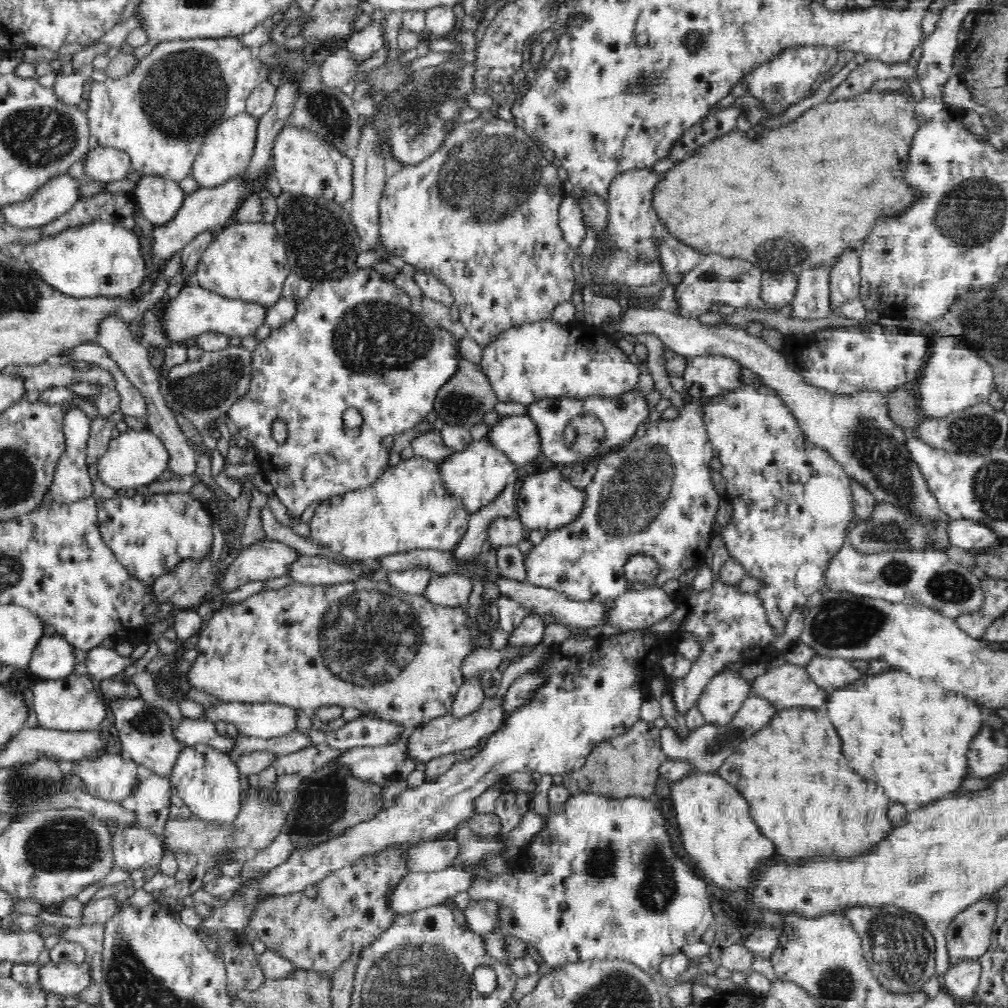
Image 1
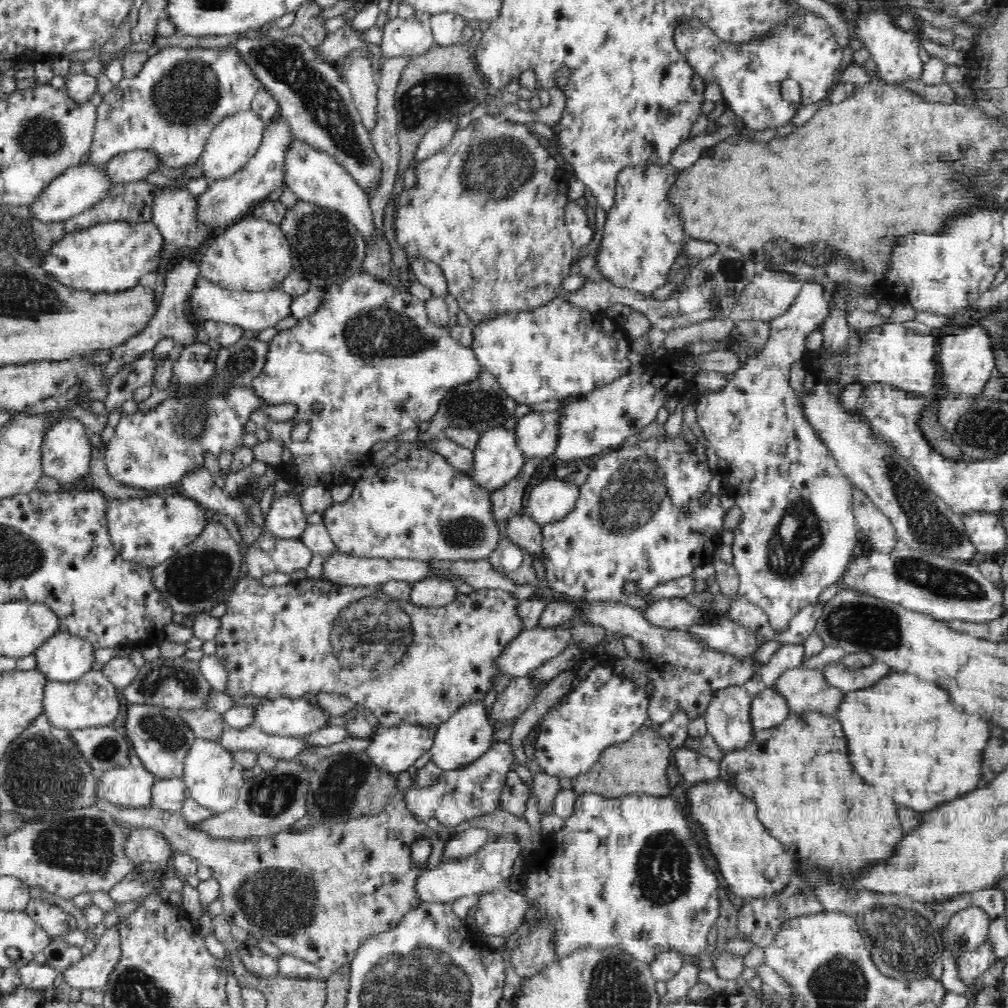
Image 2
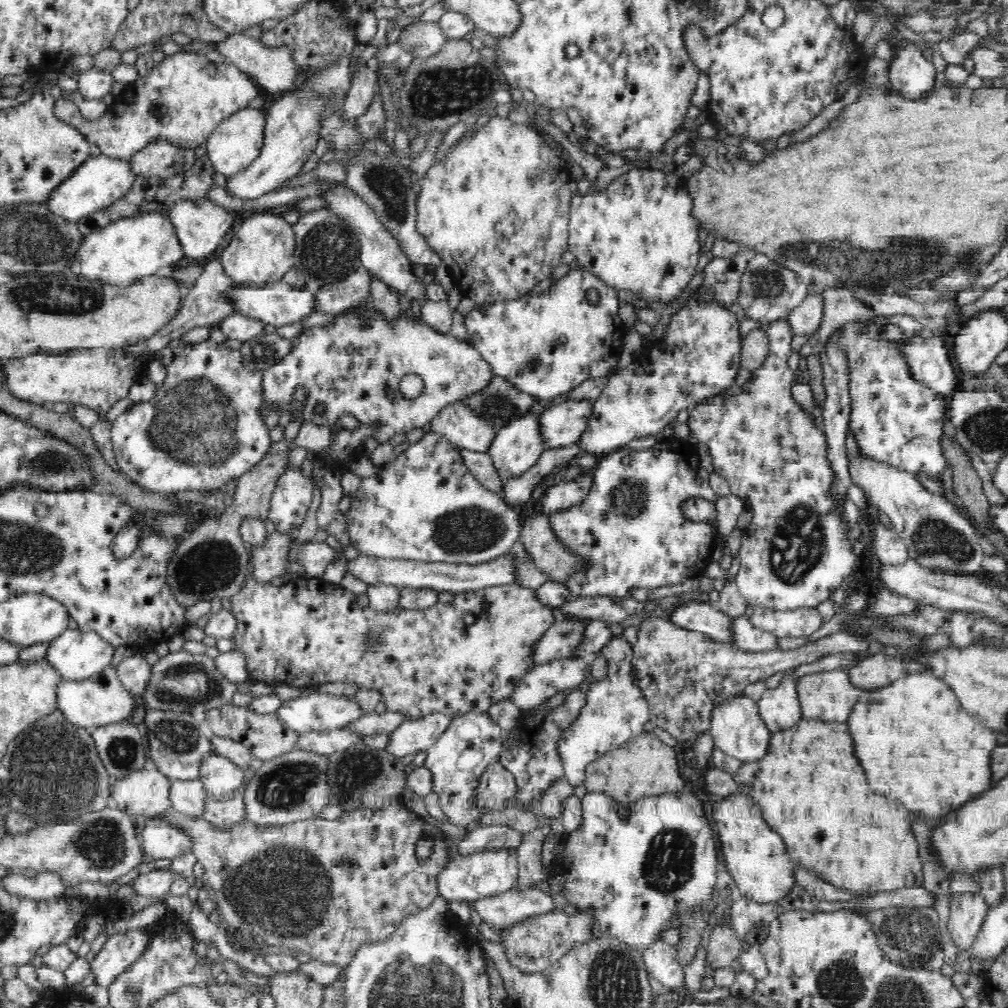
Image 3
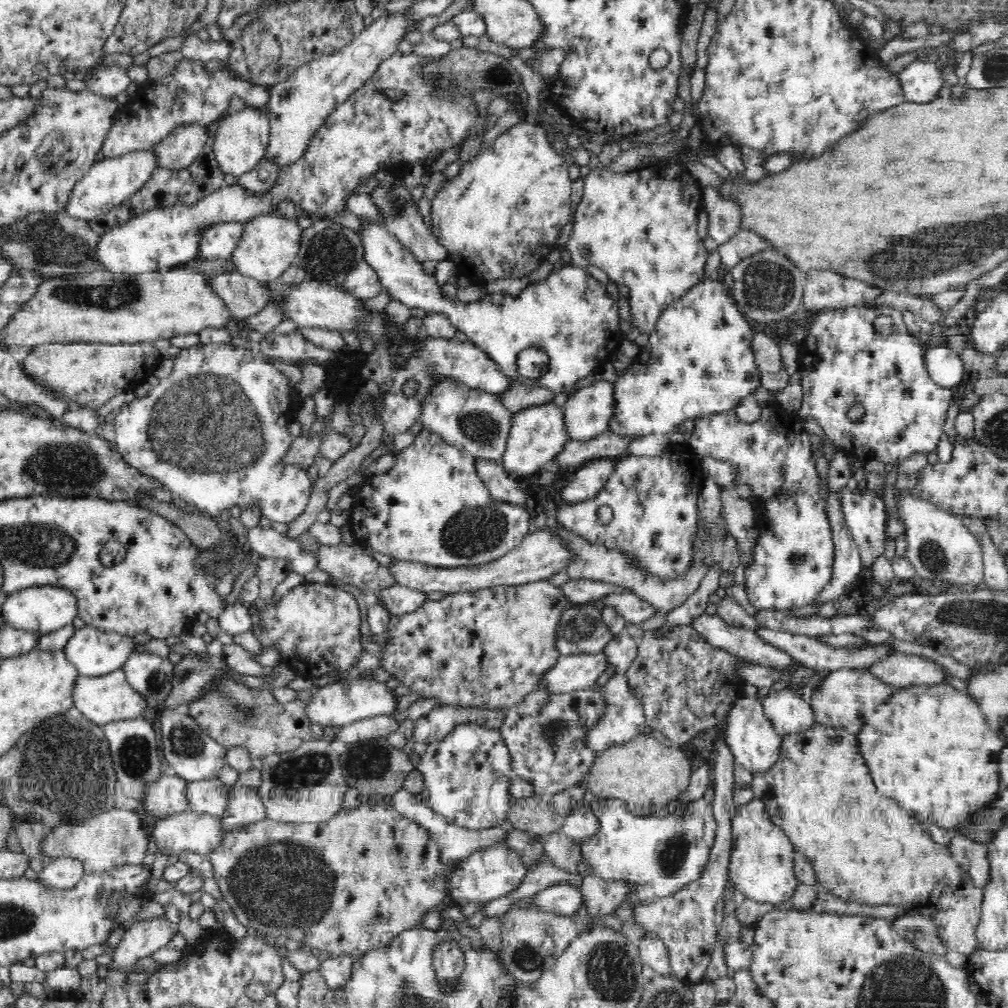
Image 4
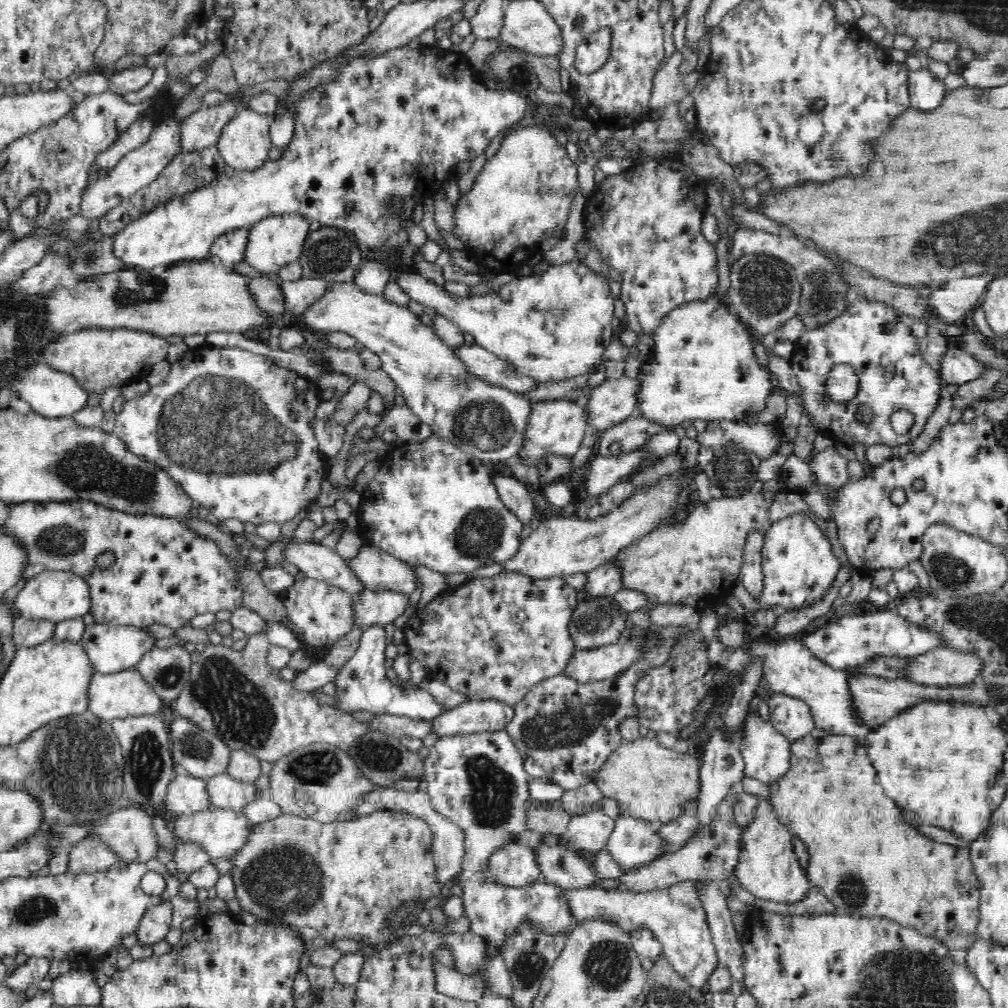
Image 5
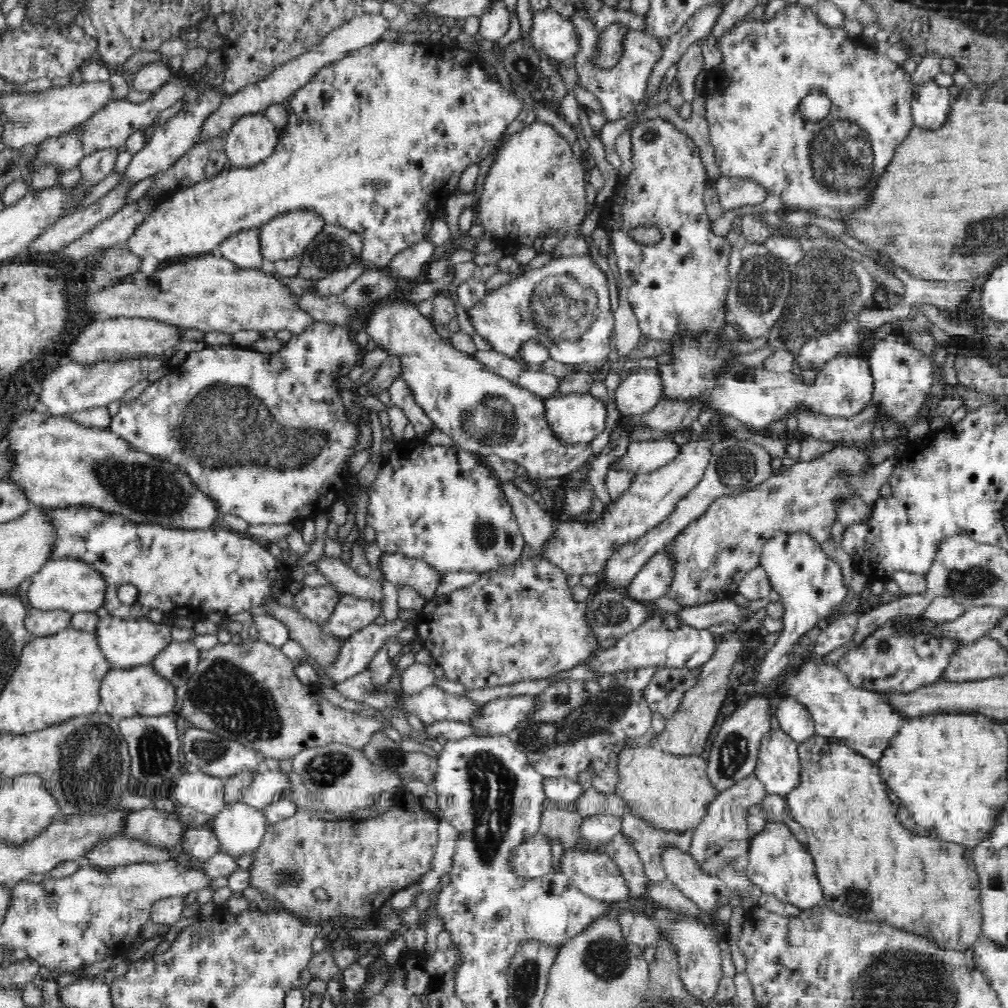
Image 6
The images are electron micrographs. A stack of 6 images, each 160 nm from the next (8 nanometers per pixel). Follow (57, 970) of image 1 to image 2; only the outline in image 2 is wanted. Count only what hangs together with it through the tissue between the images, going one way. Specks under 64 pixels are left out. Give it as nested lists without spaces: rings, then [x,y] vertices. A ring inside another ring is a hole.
[[[116,925],[96,939],[95,949],[62,973],[64,982],[78,990],[104,990],[122,958],[122,939]]]

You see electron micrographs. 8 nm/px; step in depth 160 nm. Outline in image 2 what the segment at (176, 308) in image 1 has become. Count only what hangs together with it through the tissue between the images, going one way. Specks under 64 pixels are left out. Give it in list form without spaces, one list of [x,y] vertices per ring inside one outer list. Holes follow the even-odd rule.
[[[199,276],[194,290],[190,292],[189,314],[198,325],[207,320],[215,320],[242,325],[244,330],[260,332],[265,328],[274,327],[278,322],[292,316],[294,298],[295,296],[280,288],[256,292],[235,291],[234,289],[222,288],[222,285],[214,283],[204,276]]]

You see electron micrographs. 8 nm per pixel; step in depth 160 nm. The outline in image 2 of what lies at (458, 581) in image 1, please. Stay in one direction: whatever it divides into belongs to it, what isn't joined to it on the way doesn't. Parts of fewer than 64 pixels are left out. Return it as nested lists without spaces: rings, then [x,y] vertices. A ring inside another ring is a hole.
[[[426,578],[412,584],[408,601],[414,606],[438,607],[453,601],[457,593],[457,588],[452,582]]]

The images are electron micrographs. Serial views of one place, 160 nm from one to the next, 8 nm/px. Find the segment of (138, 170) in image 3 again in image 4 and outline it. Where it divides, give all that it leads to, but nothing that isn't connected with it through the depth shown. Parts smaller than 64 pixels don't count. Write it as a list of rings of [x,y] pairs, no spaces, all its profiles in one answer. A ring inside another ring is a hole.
[[[182,123],[153,148],[158,153],[158,167],[187,167],[210,142],[210,126],[204,123]]]

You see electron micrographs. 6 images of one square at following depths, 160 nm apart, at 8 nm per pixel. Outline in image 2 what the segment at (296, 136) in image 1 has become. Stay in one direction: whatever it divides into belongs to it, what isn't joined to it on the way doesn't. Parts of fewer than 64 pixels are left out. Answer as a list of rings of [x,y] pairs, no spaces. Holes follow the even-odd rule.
[[[296,140],[286,154],[286,178],[284,178],[284,183],[294,192],[298,200],[342,214],[346,221],[352,224],[358,230],[358,233],[364,237],[366,246],[372,245],[379,238],[379,227],[375,222],[369,197],[350,178],[350,175],[325,152],[314,150],[313,146],[306,144],[304,141]]]

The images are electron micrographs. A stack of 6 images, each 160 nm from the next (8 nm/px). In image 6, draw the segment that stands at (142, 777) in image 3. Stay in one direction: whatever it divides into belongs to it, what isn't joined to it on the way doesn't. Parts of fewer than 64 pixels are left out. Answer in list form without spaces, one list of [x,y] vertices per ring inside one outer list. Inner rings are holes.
[[[200,770],[184,773],[173,786],[173,794],[179,806],[190,806],[198,812],[216,816],[227,804],[224,790],[227,780]]]

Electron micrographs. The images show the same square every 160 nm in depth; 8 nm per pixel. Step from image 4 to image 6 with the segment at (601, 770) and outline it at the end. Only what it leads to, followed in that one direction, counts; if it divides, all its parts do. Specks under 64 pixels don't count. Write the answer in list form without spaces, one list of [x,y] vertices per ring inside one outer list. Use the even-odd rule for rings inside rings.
[[[650,746],[623,750],[618,754],[618,790],[616,793],[626,801],[629,812],[639,819],[652,823],[662,831],[686,833],[696,831],[706,817],[707,808],[720,791],[708,777],[705,755],[675,756]]]

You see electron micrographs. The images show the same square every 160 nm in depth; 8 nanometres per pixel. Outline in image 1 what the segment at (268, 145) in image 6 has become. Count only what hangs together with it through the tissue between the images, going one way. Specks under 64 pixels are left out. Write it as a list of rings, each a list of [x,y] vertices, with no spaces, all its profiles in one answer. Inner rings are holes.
[[[248,111],[221,122],[206,137],[196,160],[194,160],[191,174],[199,186],[210,188],[224,184],[233,176],[246,170],[256,148],[257,130],[258,119]]]

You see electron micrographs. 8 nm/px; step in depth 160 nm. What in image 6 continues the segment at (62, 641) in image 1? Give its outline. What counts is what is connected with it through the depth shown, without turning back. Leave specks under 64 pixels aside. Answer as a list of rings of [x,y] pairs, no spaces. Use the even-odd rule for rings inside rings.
[[[114,615],[106,616],[98,622],[95,632],[98,635],[98,643],[104,651],[104,655],[108,657],[108,661],[114,669],[128,669],[150,664],[156,660],[156,656],[168,644],[173,642],[172,626],[161,622],[154,623],[148,620],[146,616],[133,619],[121,619]]]

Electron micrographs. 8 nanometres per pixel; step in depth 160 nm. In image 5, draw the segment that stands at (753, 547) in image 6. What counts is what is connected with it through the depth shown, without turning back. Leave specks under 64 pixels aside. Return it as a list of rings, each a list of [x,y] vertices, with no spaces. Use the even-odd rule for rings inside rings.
[[[746,491],[736,497],[713,498],[708,502],[701,502],[694,508],[693,512],[690,512],[690,514],[686,516],[686,520],[680,522],[676,521],[676,523],[664,523],[662,526],[656,528],[654,532],[650,532],[650,534],[641,537],[640,540],[636,540],[632,546],[628,546],[628,548],[622,550],[620,554],[614,558],[618,561],[618,565],[622,567],[623,586],[626,588],[638,589],[638,591],[646,593],[646,595],[648,595],[648,600],[654,605],[668,603],[674,605],[688,605],[699,609],[710,608],[716,604],[720,605],[720,601],[728,598],[728,594],[731,594],[732,590],[734,590],[732,586],[736,586],[736,582],[738,582],[742,564],[744,564],[744,546],[746,546],[750,534],[752,534],[752,532],[757,532],[760,536],[764,536],[768,530],[770,530],[770,526],[773,524],[772,520],[770,520],[770,506],[772,506],[772,502],[766,500],[766,496],[760,491],[756,492],[756,494],[751,491]]]

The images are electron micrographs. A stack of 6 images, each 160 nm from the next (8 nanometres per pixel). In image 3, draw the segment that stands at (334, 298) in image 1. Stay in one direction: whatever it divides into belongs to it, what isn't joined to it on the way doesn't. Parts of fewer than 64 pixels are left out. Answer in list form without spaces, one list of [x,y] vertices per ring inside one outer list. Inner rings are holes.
[[[349,311],[347,313],[340,313],[338,314],[338,318],[336,318],[336,322],[334,322],[334,324],[330,324],[330,326],[311,327],[309,330],[306,330],[302,336],[294,338],[293,342],[294,349],[292,350],[291,354],[288,354],[288,356],[286,356],[283,360],[276,362],[276,364],[273,364],[270,366],[270,368],[266,368],[266,370],[264,370],[264,391],[266,391],[266,394],[264,395],[266,395],[266,404],[262,406],[262,413],[266,415],[272,406],[277,406],[279,410],[287,410],[287,412],[292,414],[294,417],[296,410],[294,410],[294,405],[291,403],[292,400],[294,400],[292,396],[296,390],[296,386],[302,385],[303,388],[306,388],[308,391],[308,394],[306,396],[306,403],[301,408],[301,424],[304,426],[304,428],[309,428],[311,422],[311,424],[315,425],[315,429],[323,429],[323,427],[326,426],[327,430],[332,430],[332,426],[336,424],[338,420],[340,420],[340,416],[344,416],[344,414],[352,414],[352,416],[356,418],[358,426],[356,426],[354,430],[346,430],[346,428],[334,430],[336,431],[336,436],[334,436],[334,444],[332,444],[332,446],[330,446],[326,452],[322,452],[322,455],[320,457],[317,457],[317,459],[323,461],[329,470],[335,471],[337,471],[338,468],[345,468],[346,463],[352,464],[352,462],[356,460],[359,453],[363,453],[364,438],[367,436],[372,436],[379,442],[382,442],[388,441],[391,436],[396,436],[396,434],[407,434],[410,432],[410,430],[414,430],[414,428],[427,429],[431,420],[434,418],[434,415],[438,412],[438,409],[441,409],[450,401],[455,401],[456,399],[464,399],[470,396],[470,394],[482,391],[490,383],[490,380],[494,375],[491,366],[483,359],[483,356],[480,354],[480,352],[478,352],[476,348],[473,348],[473,346],[468,341],[460,341],[459,339],[452,337],[450,334],[441,334],[435,332],[433,328],[430,328],[430,326],[424,323],[420,317],[415,318],[408,312],[406,312],[406,316],[400,316],[396,322],[387,324],[387,322],[381,318],[381,314],[379,314],[378,311],[378,314],[376,314],[372,320],[370,320],[370,326],[368,326],[366,330],[361,330],[361,324],[359,324],[359,320],[357,320],[357,316],[355,316],[353,312],[352,314],[349,314]],[[410,373],[418,374],[418,376],[422,377],[422,380],[424,381],[424,390],[422,391],[422,394],[418,396],[418,398],[414,398],[414,400],[404,400],[400,394],[398,383],[405,374]],[[318,406],[322,406],[324,410],[322,410],[322,412],[318,412],[318,410],[316,410]]]

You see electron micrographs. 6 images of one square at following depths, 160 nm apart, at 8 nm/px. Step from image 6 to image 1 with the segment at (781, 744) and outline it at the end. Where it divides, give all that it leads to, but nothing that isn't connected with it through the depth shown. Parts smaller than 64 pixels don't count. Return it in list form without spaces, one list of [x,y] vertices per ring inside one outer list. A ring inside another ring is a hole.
[[[724,669],[704,688],[697,708],[710,727],[730,727],[745,699],[752,695],[752,686],[744,681],[741,671]]]

